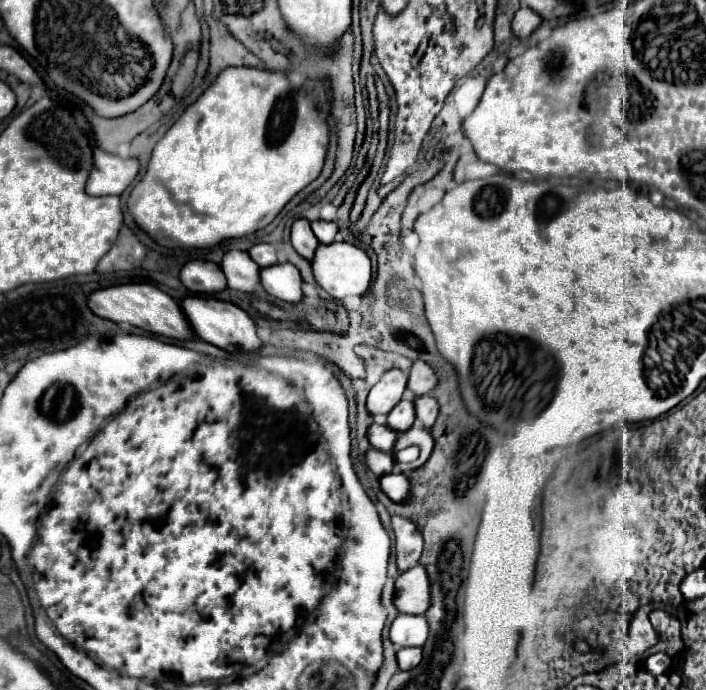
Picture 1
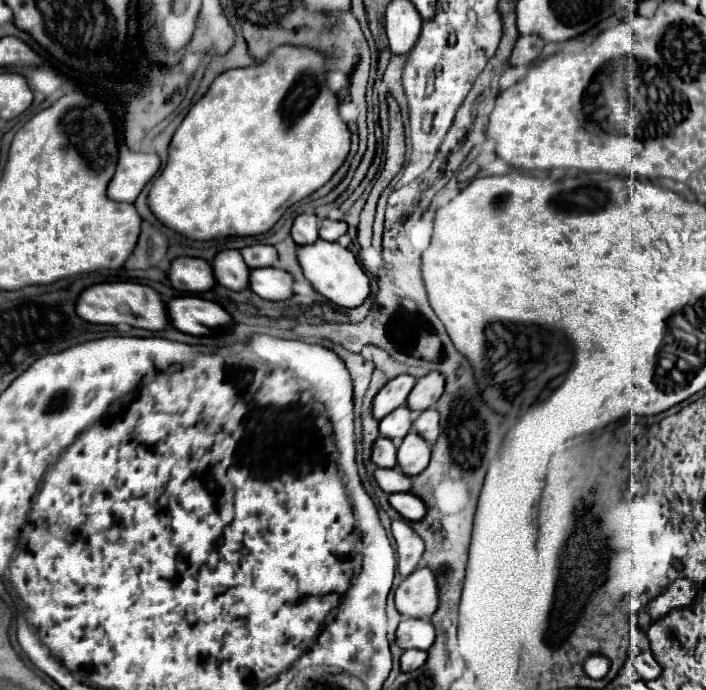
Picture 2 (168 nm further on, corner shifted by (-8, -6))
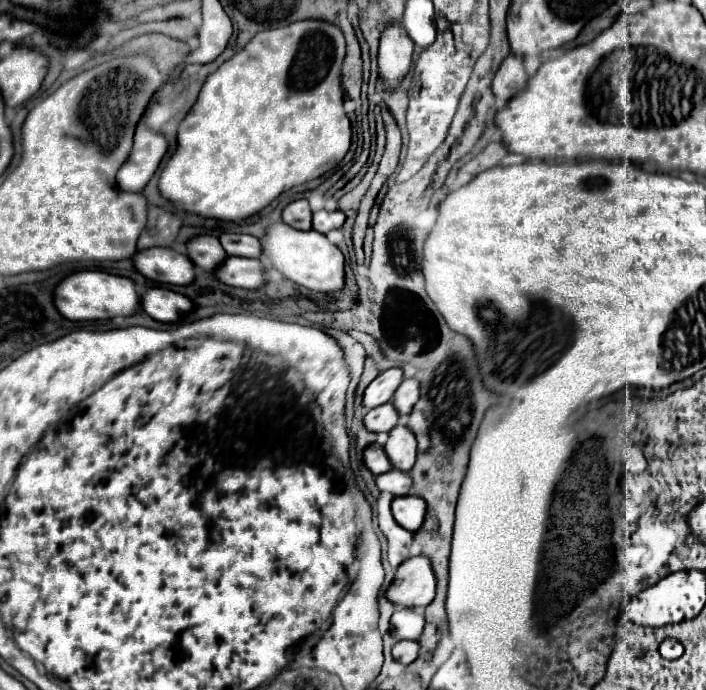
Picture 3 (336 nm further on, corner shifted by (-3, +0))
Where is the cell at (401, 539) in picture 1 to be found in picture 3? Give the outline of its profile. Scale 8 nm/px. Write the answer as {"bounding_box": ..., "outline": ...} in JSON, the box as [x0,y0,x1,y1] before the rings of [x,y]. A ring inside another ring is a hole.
{"bounding_box":[378,493,412,569],"outline":[[[380,493],[380,497],[378,497],[378,527],[388,539],[388,563],[396,569],[402,561],[408,559],[408,547],[412,543],[412,533],[402,529],[394,521],[392,511],[390,511],[392,499],[394,497],[390,493]]]}

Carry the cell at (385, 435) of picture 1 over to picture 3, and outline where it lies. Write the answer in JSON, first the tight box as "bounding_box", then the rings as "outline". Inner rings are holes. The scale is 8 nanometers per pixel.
{"bounding_box":[364,443,392,475],"outline":[[[374,443],[370,445],[366,451],[364,451],[364,465],[374,473],[374,475],[380,475],[380,473],[388,473],[392,469],[382,445]]]}

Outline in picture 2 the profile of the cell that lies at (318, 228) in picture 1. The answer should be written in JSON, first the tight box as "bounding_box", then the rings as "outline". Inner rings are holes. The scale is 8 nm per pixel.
{"bounding_box":[319,219,347,241],"outline":[[[323,219],[323,225],[319,229],[319,237],[325,241],[337,241],[343,233],[347,233],[347,223],[345,221],[331,221]]]}

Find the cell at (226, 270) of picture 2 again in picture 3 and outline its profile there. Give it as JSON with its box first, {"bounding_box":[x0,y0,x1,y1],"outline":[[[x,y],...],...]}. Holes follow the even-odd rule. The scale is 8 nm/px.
{"bounding_box":[186,235,226,271],"outline":[[[198,235],[186,241],[186,255],[196,267],[214,271],[226,257],[220,241],[212,235]]]}

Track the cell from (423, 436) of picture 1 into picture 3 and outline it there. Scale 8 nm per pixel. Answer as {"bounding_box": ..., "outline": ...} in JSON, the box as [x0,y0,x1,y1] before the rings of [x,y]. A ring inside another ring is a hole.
{"bounding_box":[384,427,416,471],"outline":[[[394,427],[388,433],[388,441],[384,445],[384,451],[392,463],[394,469],[410,471],[416,461],[416,437],[408,427]]]}

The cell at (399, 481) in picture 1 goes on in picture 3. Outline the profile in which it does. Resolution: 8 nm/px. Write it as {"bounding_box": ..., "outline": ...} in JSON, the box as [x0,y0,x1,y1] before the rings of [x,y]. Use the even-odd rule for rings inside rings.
{"bounding_box":[392,495,426,531],"outline":[[[406,495],[406,497],[396,497],[392,501],[392,515],[394,515],[394,521],[408,529],[408,531],[416,531],[420,529],[422,521],[424,521],[424,513],[426,513],[426,501],[420,499],[420,497],[412,497],[412,495]]]}

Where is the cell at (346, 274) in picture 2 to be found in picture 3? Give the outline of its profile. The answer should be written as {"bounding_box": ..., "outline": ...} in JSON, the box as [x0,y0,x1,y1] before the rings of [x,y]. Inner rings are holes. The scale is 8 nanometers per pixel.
{"bounding_box":[262,223,344,291],"outline":[[[274,223],[266,229],[264,241],[264,255],[262,259],[266,261],[268,267],[278,269],[286,279],[294,281],[296,285],[302,285],[312,291],[340,291],[344,287],[344,255],[336,245],[332,245],[326,235],[316,233],[314,229],[310,231],[300,231],[300,229],[290,229],[290,225]]]}

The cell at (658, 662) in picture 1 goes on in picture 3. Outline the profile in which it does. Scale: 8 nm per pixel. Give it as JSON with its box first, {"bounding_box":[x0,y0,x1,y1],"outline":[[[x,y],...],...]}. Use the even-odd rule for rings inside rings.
{"bounding_box":[659,639,684,660],"outline":[[[666,639],[661,643],[659,652],[663,657],[673,660],[683,654],[684,648],[678,641],[674,639]]]}

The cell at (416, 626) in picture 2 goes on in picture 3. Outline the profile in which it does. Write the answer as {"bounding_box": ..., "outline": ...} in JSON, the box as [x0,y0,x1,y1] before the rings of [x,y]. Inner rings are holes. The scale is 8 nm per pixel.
{"bounding_box":[392,609,424,639],"outline":[[[398,609],[392,615],[392,635],[394,639],[418,639],[424,629],[424,617],[416,609]]]}

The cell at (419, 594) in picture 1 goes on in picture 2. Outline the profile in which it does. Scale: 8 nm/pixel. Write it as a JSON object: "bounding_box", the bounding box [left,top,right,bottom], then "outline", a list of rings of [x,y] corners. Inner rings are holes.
{"bounding_box":[395,567,439,617],"outline":[[[427,567],[413,571],[395,591],[395,607],[407,617],[431,617],[439,607],[437,581]]]}

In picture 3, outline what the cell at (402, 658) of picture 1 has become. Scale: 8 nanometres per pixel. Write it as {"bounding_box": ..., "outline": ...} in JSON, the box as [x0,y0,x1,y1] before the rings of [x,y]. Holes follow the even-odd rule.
{"bounding_box":[392,641,418,665],"outline":[[[400,641],[392,647],[392,657],[402,665],[410,665],[418,657],[418,641]]]}

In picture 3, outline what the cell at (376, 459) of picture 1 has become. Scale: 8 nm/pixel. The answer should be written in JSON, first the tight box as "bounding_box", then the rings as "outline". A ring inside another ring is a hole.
{"bounding_box":[376,469,412,497],"outline":[[[398,469],[378,475],[376,485],[380,491],[388,491],[394,497],[404,497],[404,495],[410,495],[410,491],[412,491],[412,479],[408,477],[408,473],[398,471]]]}

